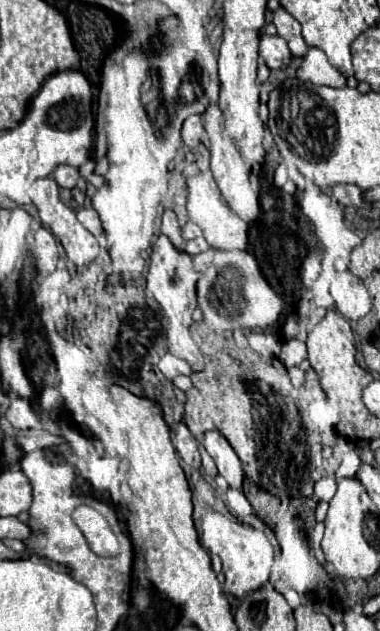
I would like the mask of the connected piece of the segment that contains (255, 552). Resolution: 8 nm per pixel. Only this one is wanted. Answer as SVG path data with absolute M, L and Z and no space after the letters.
M205 511L201 517L199 539L207 551L217 553L223 561L223 573L225 573L223 589L225 589L225 593L243 597L245 593L255 591L269 581L275 551L273 551L269 535L263 529L255 529L251 525L245 525L233 517L227 517L227 515L221 515L215 511L213 513Z

